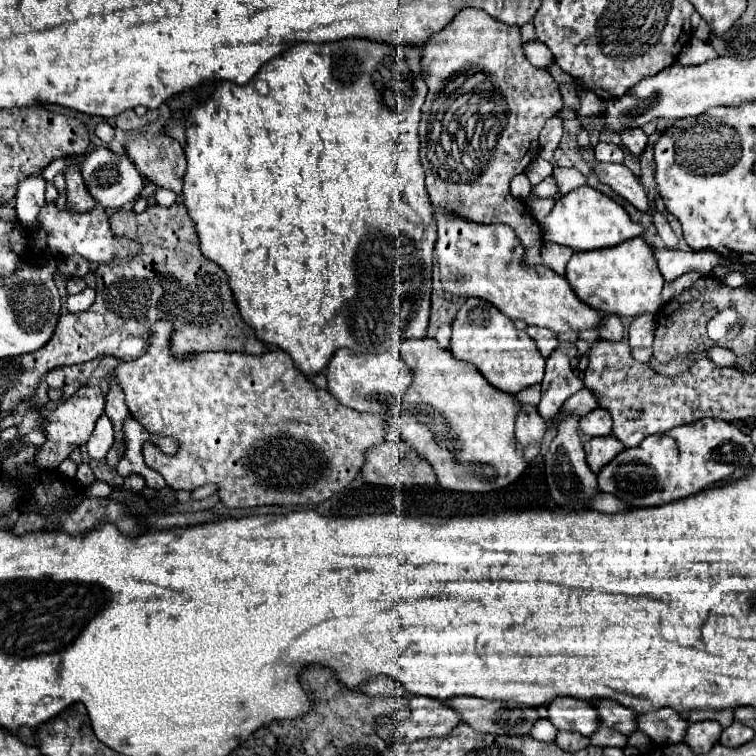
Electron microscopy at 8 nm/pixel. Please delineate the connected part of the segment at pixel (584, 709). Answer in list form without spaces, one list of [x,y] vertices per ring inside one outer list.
[[[573,697],[555,699],[549,707],[549,721],[561,731],[577,731],[585,737],[593,735],[599,729],[599,713],[593,703]]]

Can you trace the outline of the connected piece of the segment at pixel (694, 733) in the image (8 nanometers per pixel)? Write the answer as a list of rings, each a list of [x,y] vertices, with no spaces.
[[[699,721],[699,723],[689,723],[685,743],[693,747],[697,753],[709,753],[713,745],[719,743],[723,727],[717,721]]]

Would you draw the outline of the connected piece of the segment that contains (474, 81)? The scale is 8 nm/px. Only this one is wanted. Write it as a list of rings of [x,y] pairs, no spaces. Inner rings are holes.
[[[465,9],[465,11],[461,11],[453,19],[453,23],[449,23],[449,27],[445,27],[445,31],[439,31],[437,35],[433,35],[433,39],[429,39],[429,43],[425,43],[423,55],[421,55],[421,73],[423,73],[423,81],[427,83],[427,89],[429,89],[425,105],[421,109],[421,123],[419,123],[421,163],[423,163],[423,169],[425,169],[427,191],[429,191],[429,199],[433,203],[433,207],[437,207],[437,209],[441,207],[447,213],[459,215],[461,219],[469,219],[473,223],[485,223],[485,225],[505,223],[505,225],[509,225],[515,231],[517,239],[521,241],[521,245],[525,249],[523,263],[531,265],[531,267],[539,265],[541,263],[541,247],[543,247],[541,227],[539,227],[537,219],[533,215],[529,215],[529,207],[523,201],[519,201],[519,199],[515,199],[511,195],[509,181],[517,173],[523,173],[525,167],[537,159],[537,155],[539,155],[539,141],[537,139],[539,139],[539,131],[543,129],[543,123],[563,109],[563,97],[559,93],[559,85],[553,81],[549,71],[541,71],[541,69],[533,67],[527,61],[527,57],[523,53],[523,41],[521,41],[521,35],[519,35],[517,27],[511,27],[511,25],[505,25],[505,23],[497,23],[495,19],[489,19],[489,15],[485,15],[481,9]]]

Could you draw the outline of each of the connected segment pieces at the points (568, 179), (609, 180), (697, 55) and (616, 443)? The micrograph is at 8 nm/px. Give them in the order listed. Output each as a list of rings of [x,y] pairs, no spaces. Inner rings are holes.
[[[559,167],[559,169],[553,171],[553,177],[557,179],[559,195],[565,195],[565,193],[569,193],[569,191],[573,191],[573,189],[577,189],[577,187],[581,187],[581,185],[587,183],[585,175],[579,173],[579,171],[573,169],[573,167],[571,167],[571,169],[563,169],[563,167]]]
[[[597,163],[597,167],[593,171],[597,173],[601,183],[607,183],[613,191],[617,191],[621,197],[625,197],[639,211],[649,209],[649,199],[641,185],[641,179],[633,171],[629,171],[625,165]]]
[[[693,37],[691,43],[685,47],[685,51],[681,51],[677,63],[679,63],[679,65],[681,65],[681,63],[683,63],[683,65],[701,65],[701,63],[711,61],[711,59],[715,59],[715,57],[717,57],[717,53],[715,53],[715,49],[713,49],[709,43],[703,43],[703,41],[699,41],[697,37]]]
[[[597,437],[597,439],[589,439],[585,443],[585,453],[587,453],[587,465],[591,467],[591,471],[599,473],[613,457],[617,457],[625,447],[621,445],[619,439],[615,437]]]

